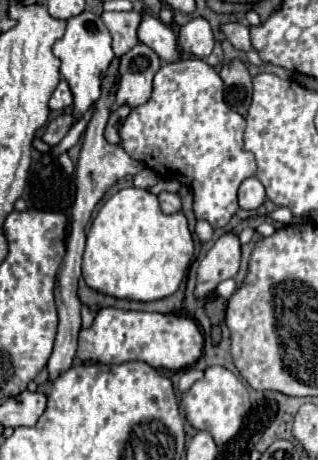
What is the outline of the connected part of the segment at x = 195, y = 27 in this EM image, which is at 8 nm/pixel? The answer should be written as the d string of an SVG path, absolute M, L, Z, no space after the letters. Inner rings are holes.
M193 18L179 30L179 46L197 58L207 58L213 50L213 32L205 18Z

